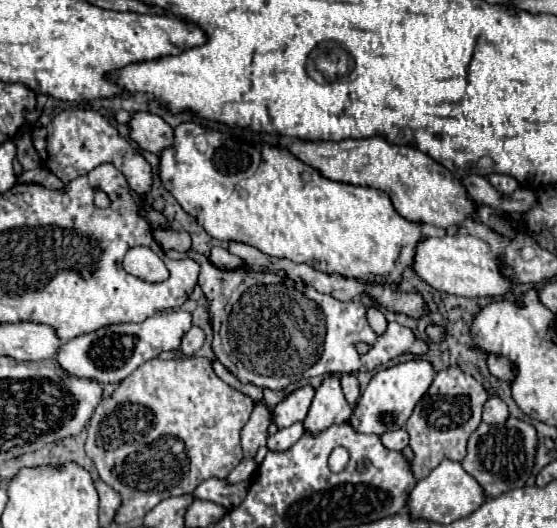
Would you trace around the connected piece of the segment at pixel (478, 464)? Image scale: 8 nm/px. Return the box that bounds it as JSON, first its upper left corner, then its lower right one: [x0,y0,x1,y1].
[461,416,537,498]

